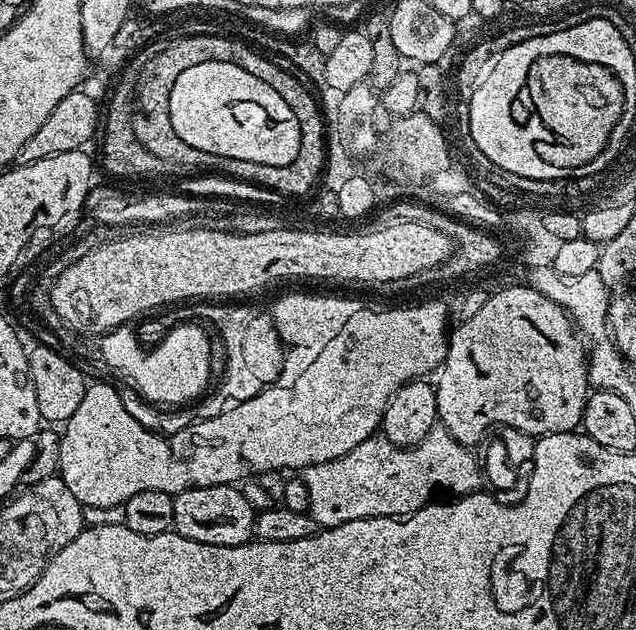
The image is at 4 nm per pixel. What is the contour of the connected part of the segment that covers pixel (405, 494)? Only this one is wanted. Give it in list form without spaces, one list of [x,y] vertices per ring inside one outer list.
[[[440,425],[415,447],[397,447],[385,435],[375,433],[360,441],[352,453],[301,472],[300,478],[308,485],[308,513],[319,528],[325,529],[368,517],[397,519],[411,515],[427,507],[437,491],[451,491],[454,497],[470,495],[484,487],[484,467],[474,453]]]

